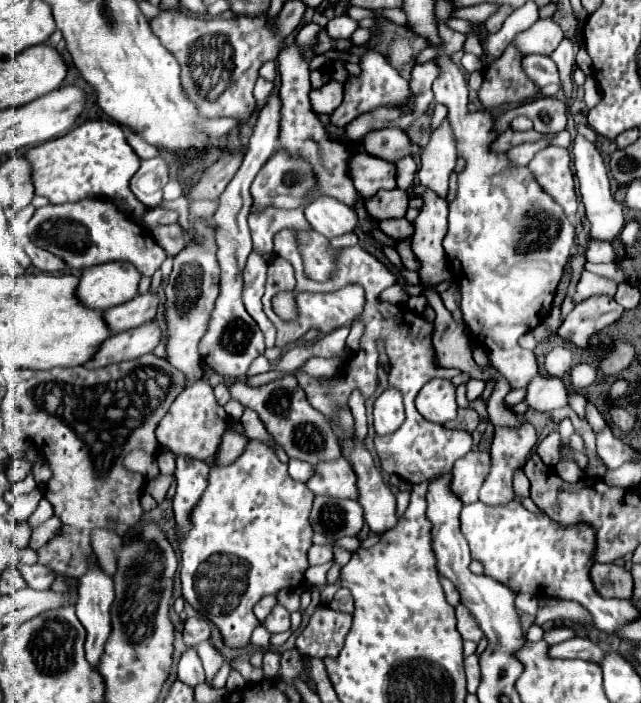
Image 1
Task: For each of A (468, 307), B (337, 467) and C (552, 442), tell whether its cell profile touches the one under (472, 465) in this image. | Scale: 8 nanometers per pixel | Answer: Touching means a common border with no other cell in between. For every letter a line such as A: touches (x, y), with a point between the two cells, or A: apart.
A: apart
B: apart
C: apart

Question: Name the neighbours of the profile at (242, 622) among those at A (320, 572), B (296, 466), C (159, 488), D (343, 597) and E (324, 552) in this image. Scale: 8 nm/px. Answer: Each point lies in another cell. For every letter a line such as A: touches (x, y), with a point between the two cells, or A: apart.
A: touches (304, 573)
B: touches (292, 477)
C: apart
D: apart
E: touches (307, 553)

